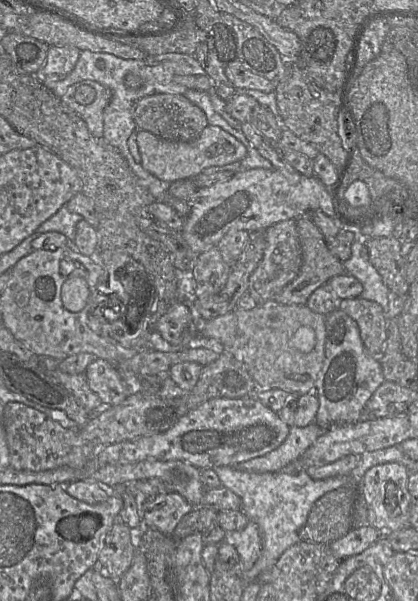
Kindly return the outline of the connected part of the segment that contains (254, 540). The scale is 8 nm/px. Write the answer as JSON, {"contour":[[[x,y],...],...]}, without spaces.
{"contour":[[[249,521],[242,530],[227,532],[224,541],[236,548],[243,576],[252,568],[261,553],[262,540],[258,526]]]}

